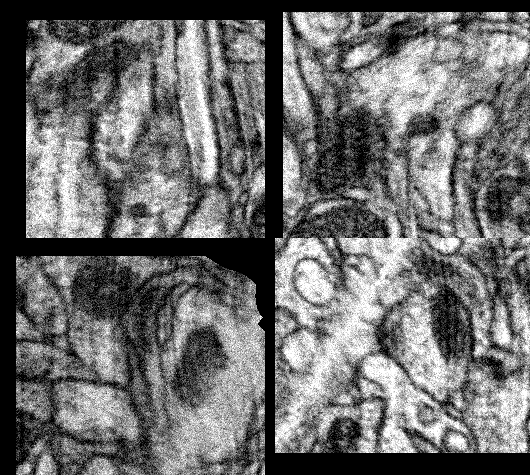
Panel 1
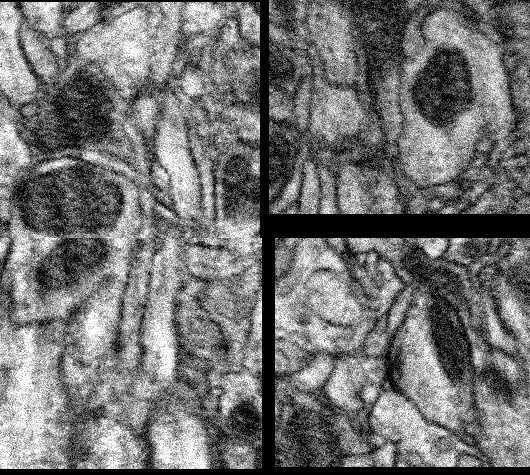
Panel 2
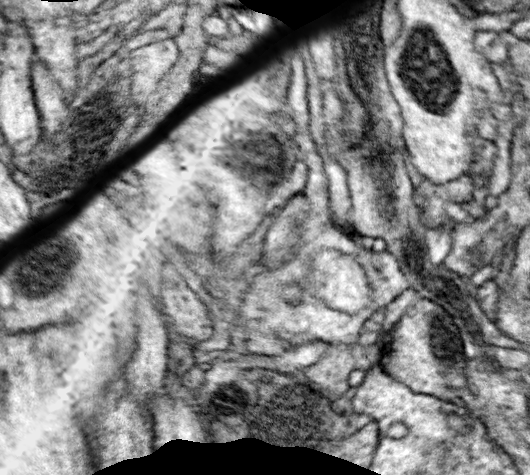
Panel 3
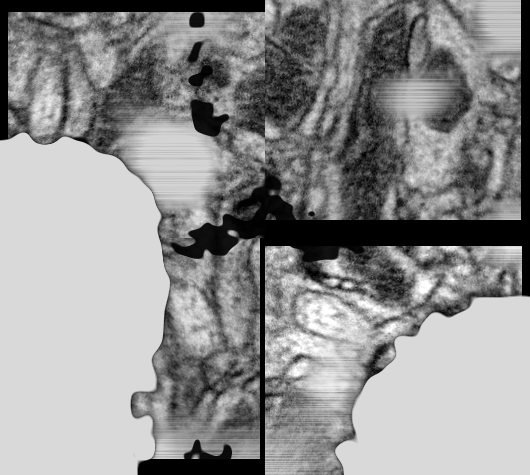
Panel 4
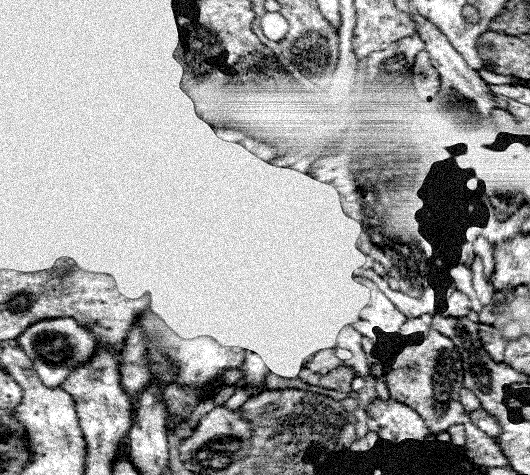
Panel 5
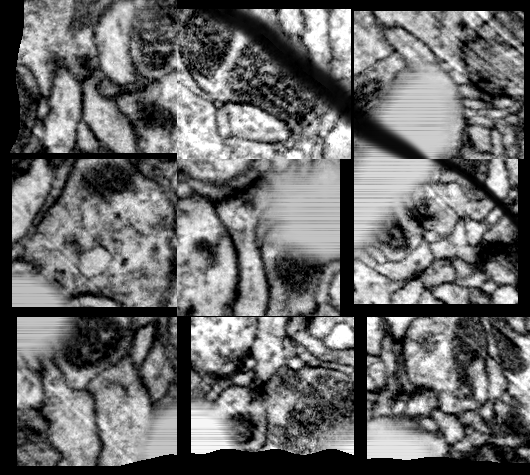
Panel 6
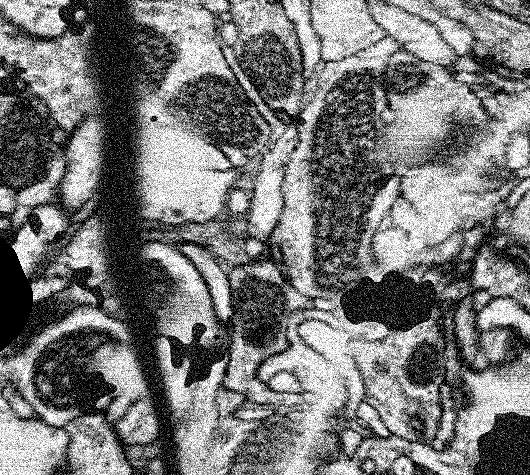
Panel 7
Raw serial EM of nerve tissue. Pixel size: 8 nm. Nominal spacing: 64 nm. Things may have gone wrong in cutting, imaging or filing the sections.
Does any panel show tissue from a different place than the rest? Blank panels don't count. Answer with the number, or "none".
none

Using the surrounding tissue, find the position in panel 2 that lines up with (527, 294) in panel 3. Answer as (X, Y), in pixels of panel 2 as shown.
(527, 278)

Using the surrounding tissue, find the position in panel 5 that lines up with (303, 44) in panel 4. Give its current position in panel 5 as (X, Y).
(310, 66)

